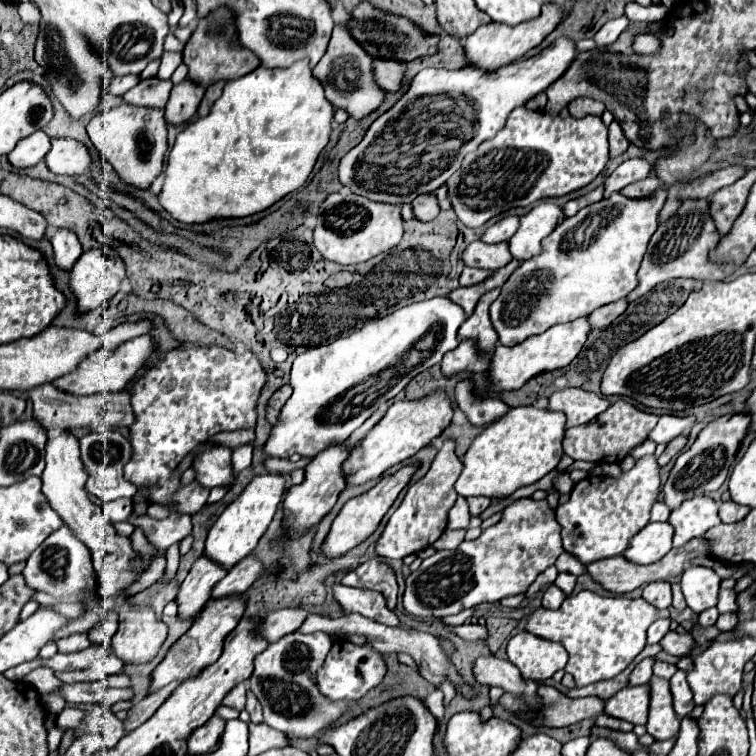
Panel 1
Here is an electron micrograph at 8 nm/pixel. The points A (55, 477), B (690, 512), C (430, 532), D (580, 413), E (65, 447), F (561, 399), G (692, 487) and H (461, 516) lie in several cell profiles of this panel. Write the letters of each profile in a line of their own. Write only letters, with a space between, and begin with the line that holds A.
A E
B
C
D F
G
H

